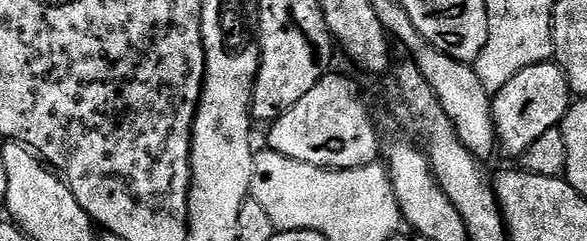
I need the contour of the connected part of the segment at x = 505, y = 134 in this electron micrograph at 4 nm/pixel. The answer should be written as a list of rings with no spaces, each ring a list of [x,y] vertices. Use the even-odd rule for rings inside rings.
[[[555,62],[527,66],[519,70],[493,96],[493,125],[497,131],[500,151],[519,158],[546,130],[558,127],[571,103],[569,83],[565,72]]]

